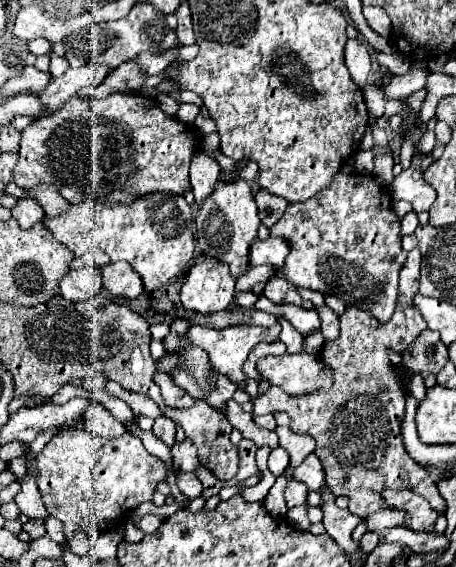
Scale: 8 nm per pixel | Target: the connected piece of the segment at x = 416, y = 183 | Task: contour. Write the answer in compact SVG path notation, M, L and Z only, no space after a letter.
M410 166L402 170L392 184L388 186L392 200L406 200L412 204L412 210L416 214L428 212L428 208L436 200L436 190L424 180L422 170L418 166Z

